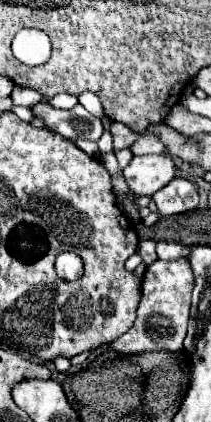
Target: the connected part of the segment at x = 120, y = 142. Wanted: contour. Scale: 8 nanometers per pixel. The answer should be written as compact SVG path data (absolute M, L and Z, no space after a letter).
M111 122L111 134L113 134L113 150L131 148L131 144L137 138L137 134L133 134L131 128L121 122Z

